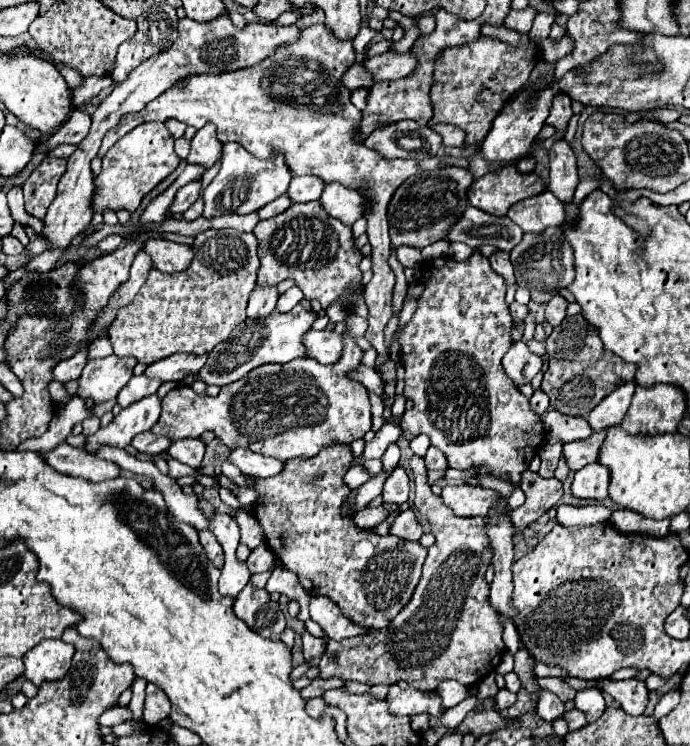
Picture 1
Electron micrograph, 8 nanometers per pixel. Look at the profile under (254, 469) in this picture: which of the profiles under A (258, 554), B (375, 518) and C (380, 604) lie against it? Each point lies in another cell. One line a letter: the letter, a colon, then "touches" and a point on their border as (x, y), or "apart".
A: apart
B: apart
C: touches (268, 477)

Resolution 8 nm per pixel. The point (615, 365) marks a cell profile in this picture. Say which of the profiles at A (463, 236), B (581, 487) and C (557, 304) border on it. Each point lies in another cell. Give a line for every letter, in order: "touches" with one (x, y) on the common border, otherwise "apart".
A: apart
B: apart
C: touches (561, 321)

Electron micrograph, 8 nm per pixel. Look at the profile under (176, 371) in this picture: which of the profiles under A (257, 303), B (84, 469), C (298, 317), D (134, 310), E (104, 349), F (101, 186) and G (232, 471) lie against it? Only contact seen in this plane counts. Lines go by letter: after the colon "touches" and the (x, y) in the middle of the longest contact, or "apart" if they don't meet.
A: apart
B: apart
C: touches (203, 365)
D: touches (176, 353)
E: apart
F: apart
G: apart

